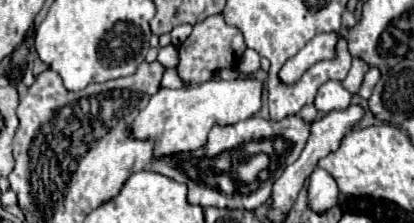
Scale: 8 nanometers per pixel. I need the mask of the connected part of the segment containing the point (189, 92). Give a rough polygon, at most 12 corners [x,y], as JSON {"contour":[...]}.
{"contour":[[254,78],[160,88],[130,126],[152,160],[260,110]]}

